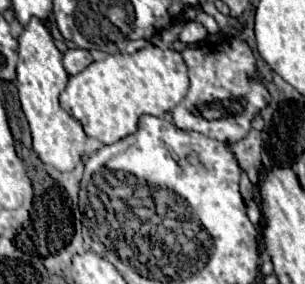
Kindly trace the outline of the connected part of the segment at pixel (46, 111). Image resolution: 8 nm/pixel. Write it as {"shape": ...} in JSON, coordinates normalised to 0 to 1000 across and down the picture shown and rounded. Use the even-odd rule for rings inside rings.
{"shape":[[[105,60],[98,81],[72,102],[72,116],[59,123],[59,151],[66,151],[59,173],[66,208],[52,229],[52,257],[59,257],[52,306],[59,306],[72,391],[98,433],[105,518],[138,574],[197,602],[236,602],[275,546],[282,468],[269,440],[230,398],[216,398],[190,363],[190,335],[223,292],[223,257],[203,229],[203,187],[184,173],[170,123],[125,60]]]}

